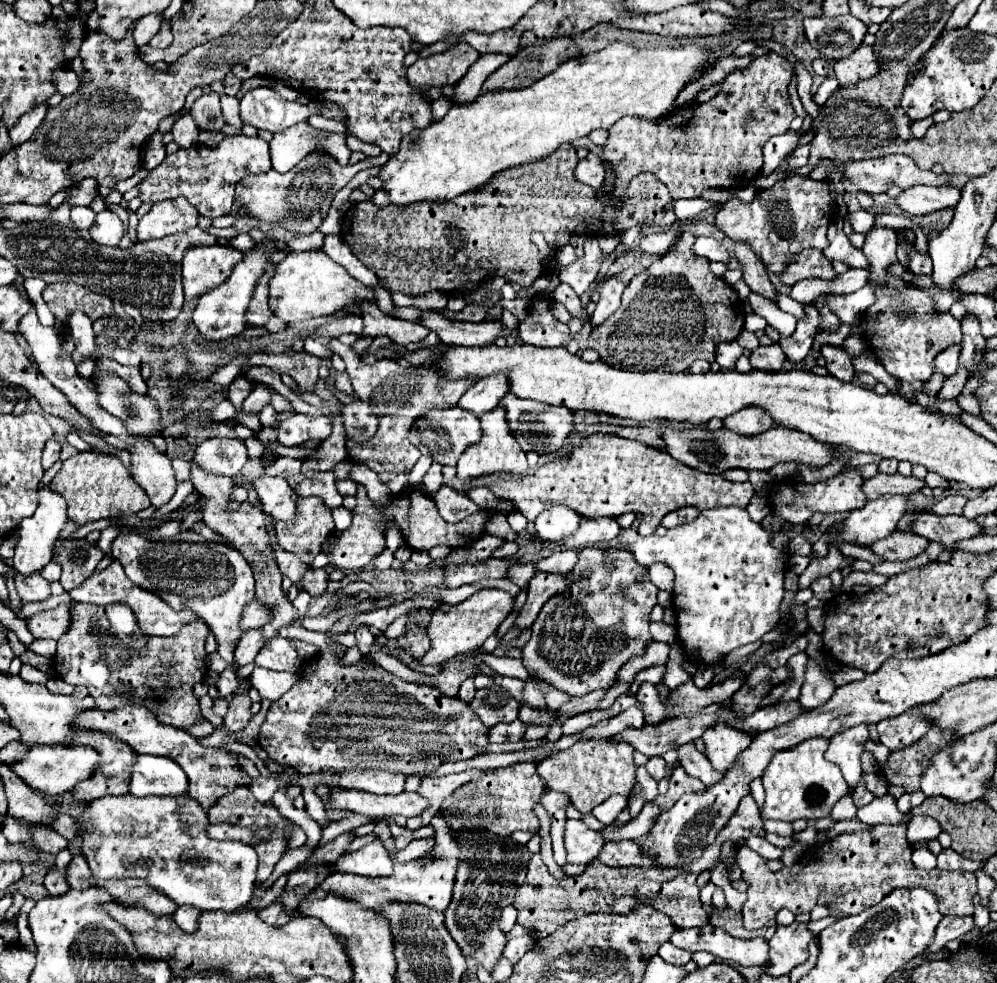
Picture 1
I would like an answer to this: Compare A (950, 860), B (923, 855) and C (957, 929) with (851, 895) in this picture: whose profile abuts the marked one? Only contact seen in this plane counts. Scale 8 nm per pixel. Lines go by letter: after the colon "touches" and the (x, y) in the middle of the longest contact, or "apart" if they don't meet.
A: touches (957, 869)
B: touches (915, 864)
C: touches (957, 915)

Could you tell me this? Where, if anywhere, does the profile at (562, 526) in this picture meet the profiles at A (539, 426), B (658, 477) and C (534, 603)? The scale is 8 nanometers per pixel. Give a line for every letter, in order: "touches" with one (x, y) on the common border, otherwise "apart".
A: apart
B: touches (559, 504)
C: apart

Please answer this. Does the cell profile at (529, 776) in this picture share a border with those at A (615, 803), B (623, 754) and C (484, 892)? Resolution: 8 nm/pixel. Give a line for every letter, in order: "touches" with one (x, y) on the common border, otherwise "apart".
A: apart
B: touches (539, 776)
C: touches (481, 829)

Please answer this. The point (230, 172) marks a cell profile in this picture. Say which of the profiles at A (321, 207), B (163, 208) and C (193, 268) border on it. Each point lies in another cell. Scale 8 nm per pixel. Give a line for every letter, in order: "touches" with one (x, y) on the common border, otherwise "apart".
A: touches (243, 178)
B: touches (184, 198)
C: apart

